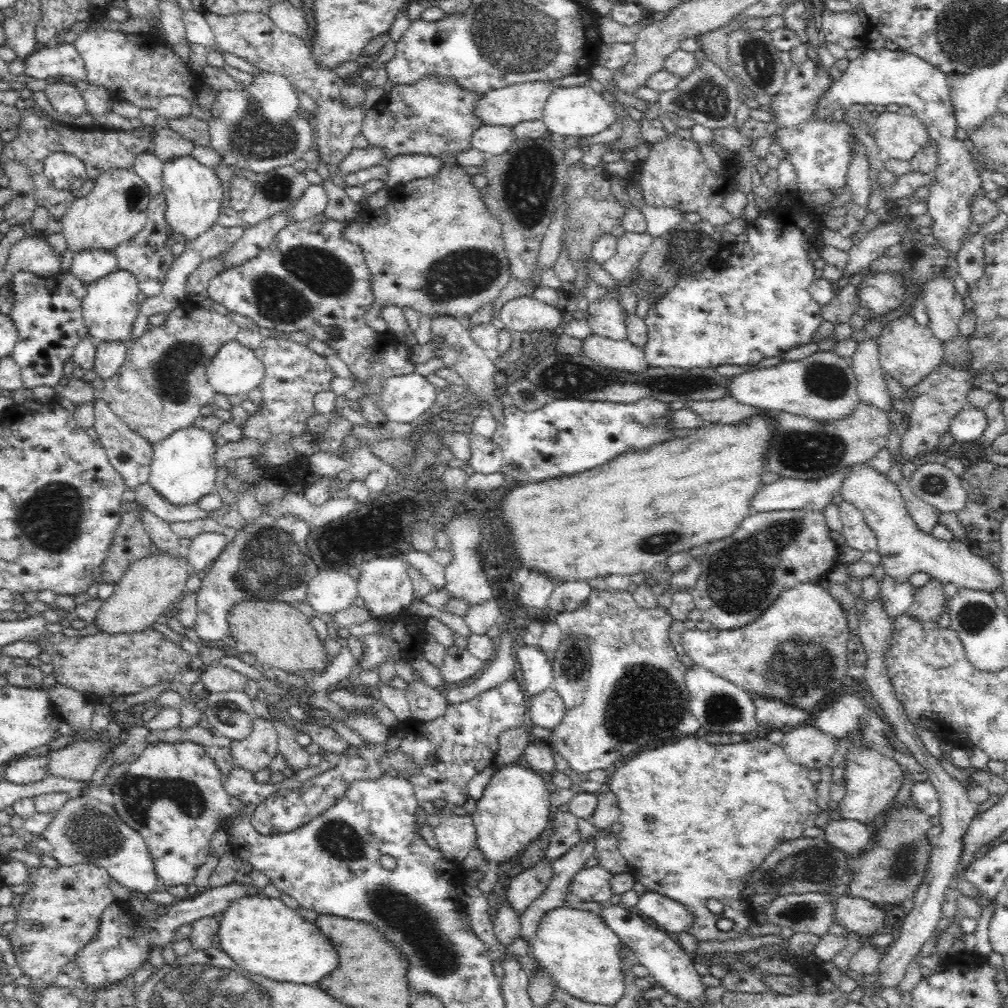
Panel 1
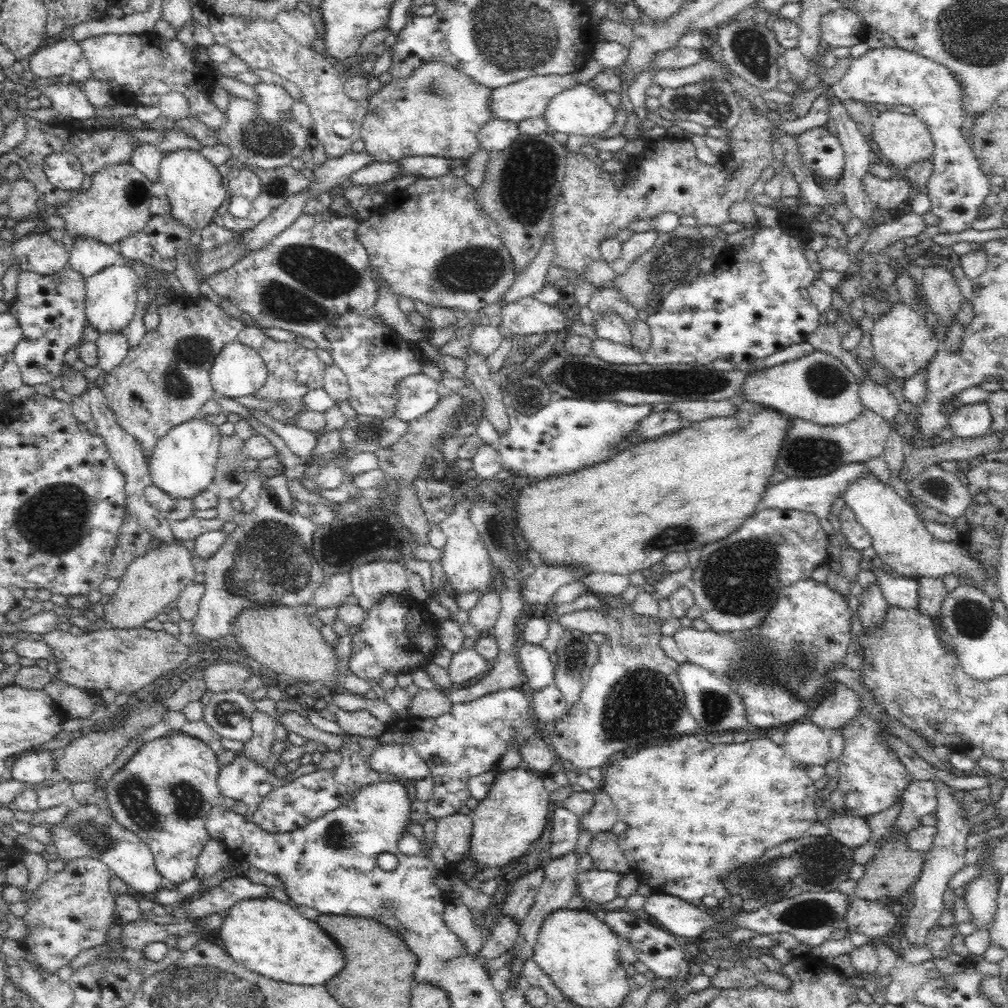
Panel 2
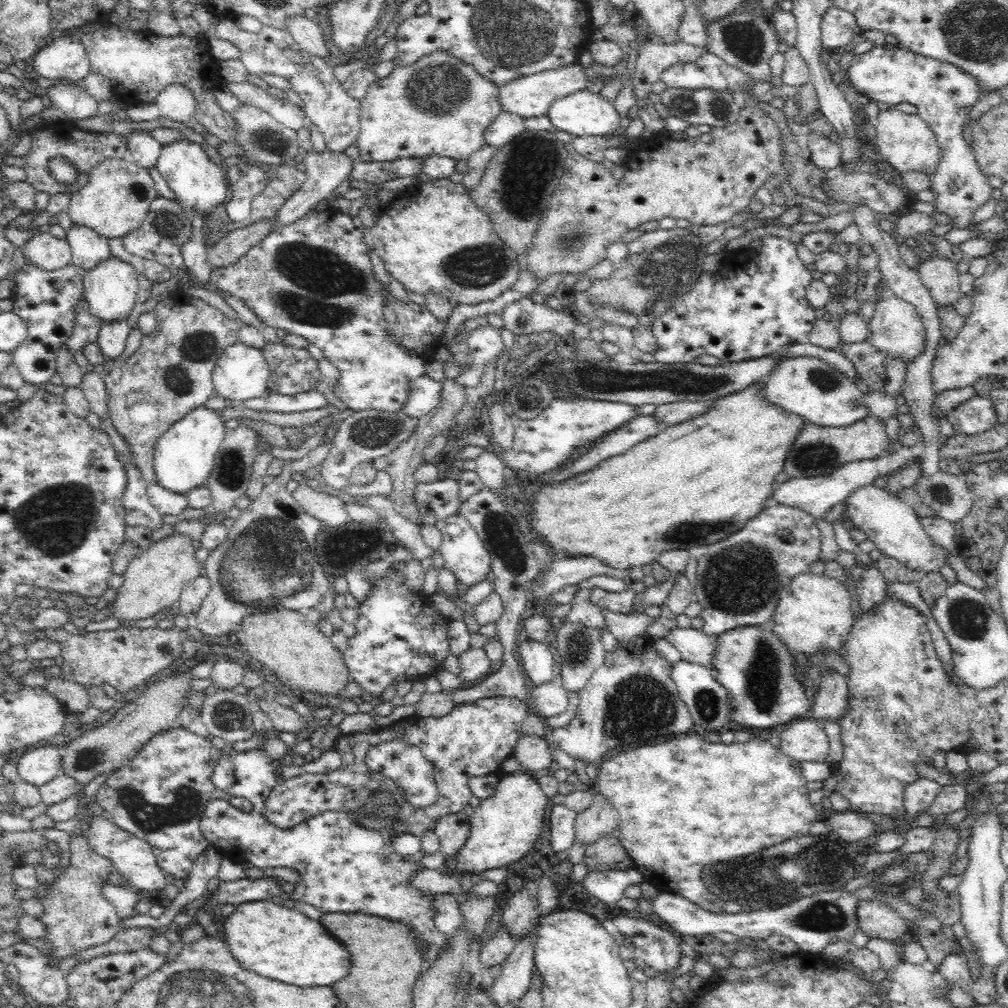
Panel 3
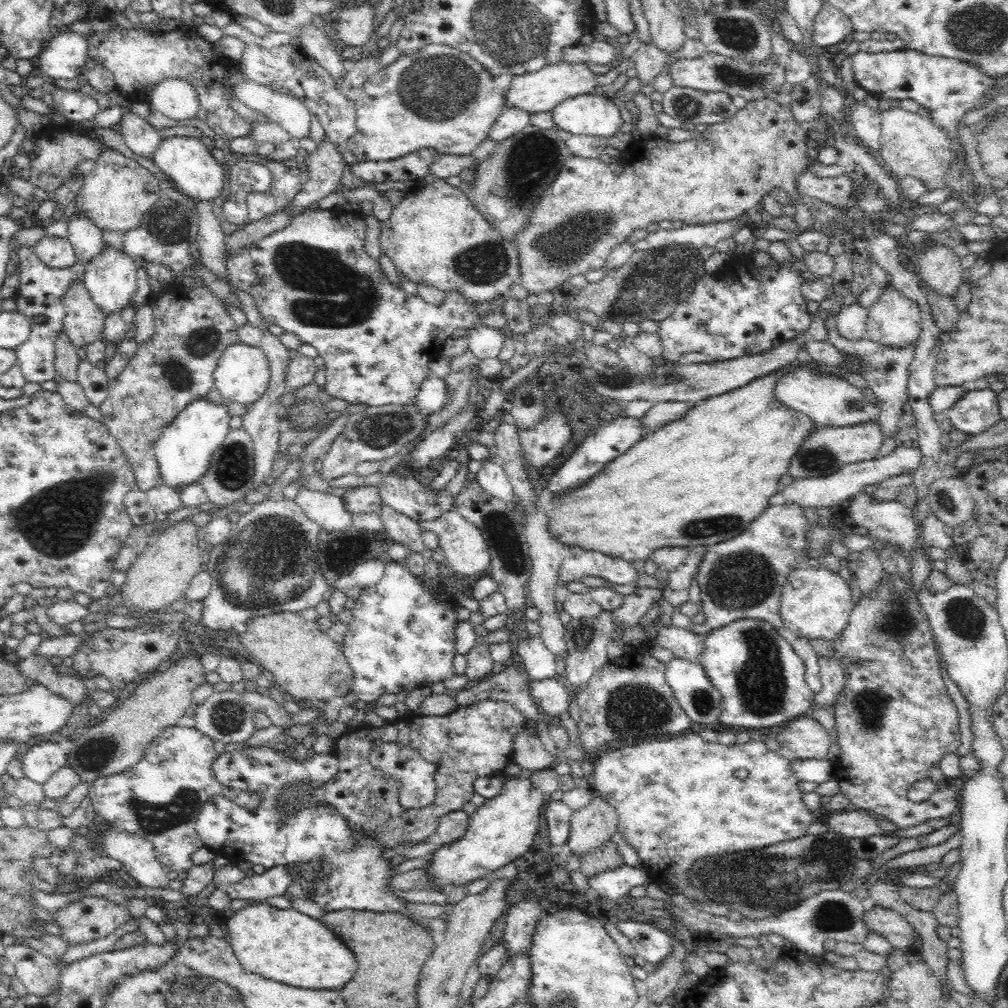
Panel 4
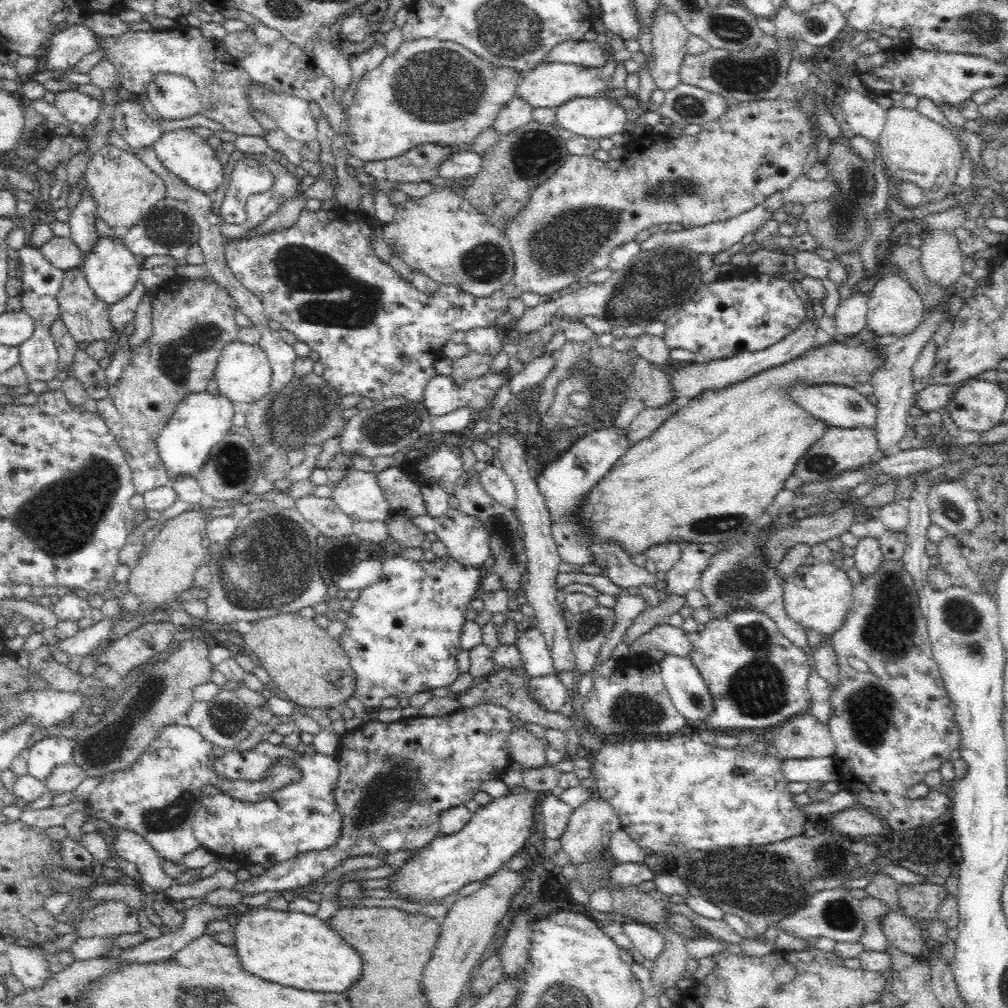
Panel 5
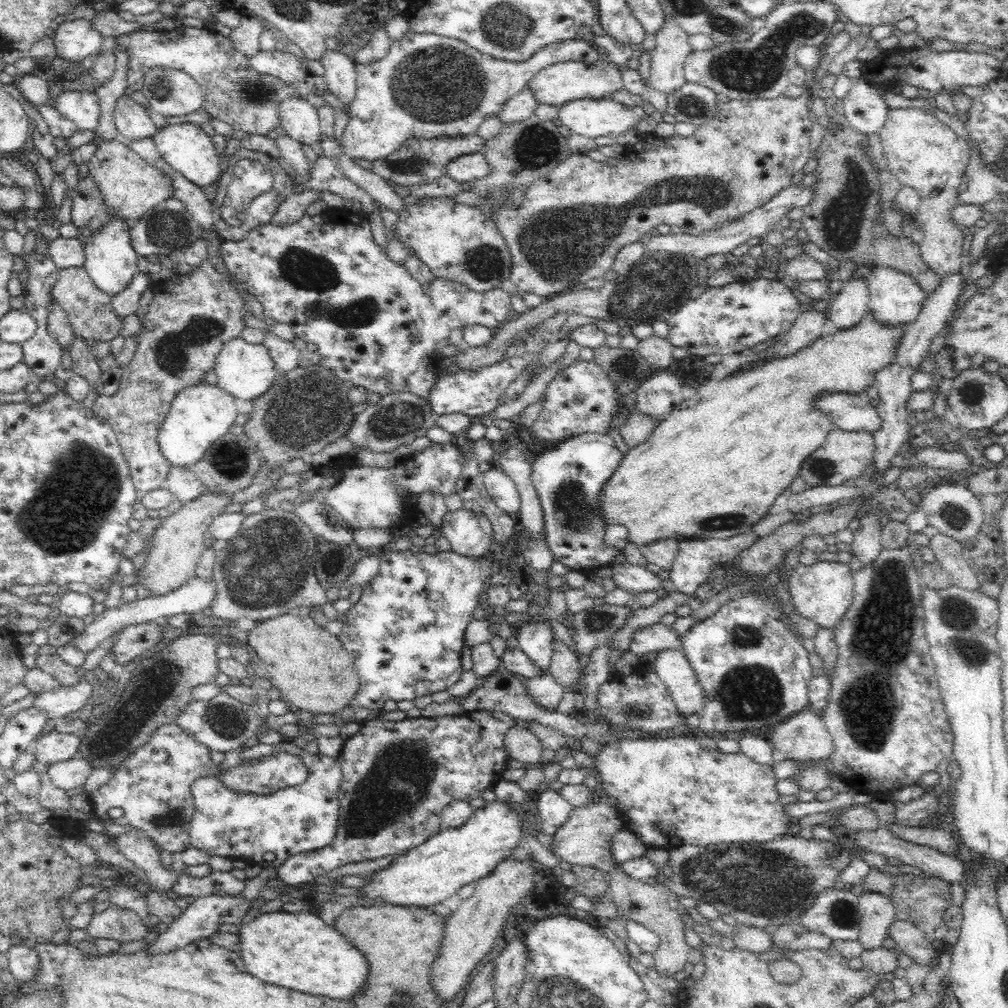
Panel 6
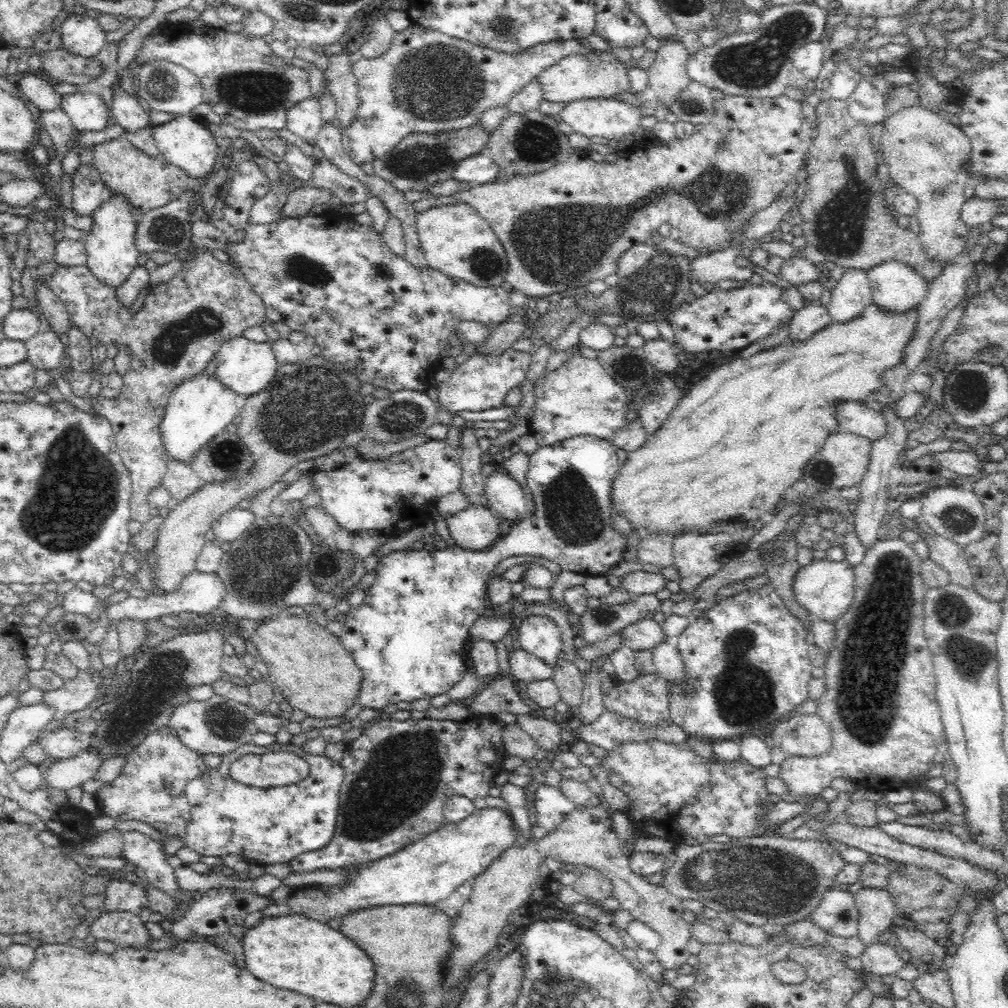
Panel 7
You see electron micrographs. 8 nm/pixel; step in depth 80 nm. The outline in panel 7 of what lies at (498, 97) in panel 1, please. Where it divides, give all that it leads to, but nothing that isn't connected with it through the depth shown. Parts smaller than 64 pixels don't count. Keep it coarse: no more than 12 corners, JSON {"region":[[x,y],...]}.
{"region":[[611,51],[568,54],[540,72],[544,100],[630,92]]}

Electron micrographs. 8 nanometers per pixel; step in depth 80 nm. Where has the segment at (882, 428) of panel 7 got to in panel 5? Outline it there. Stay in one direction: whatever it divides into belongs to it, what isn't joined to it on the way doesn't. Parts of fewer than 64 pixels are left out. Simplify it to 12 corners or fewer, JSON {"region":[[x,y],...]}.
{"region":[[790,388],[790,399],[828,427],[870,428],[877,406],[852,388]]}

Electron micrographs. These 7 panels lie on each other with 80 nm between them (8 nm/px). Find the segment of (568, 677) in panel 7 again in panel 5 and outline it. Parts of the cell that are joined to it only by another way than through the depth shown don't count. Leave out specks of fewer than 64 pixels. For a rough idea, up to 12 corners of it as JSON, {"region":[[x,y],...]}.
{"region":[[513,430],[498,466],[514,483],[528,572],[525,596],[552,673],[576,668],[556,601],[560,557],[544,497]]}

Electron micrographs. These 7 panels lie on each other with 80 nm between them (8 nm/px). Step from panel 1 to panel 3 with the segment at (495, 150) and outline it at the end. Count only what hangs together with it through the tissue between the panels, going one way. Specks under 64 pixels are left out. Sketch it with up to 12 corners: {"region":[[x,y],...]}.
{"region":[[502,112],[487,126],[486,145],[500,148],[525,130],[524,118]]}

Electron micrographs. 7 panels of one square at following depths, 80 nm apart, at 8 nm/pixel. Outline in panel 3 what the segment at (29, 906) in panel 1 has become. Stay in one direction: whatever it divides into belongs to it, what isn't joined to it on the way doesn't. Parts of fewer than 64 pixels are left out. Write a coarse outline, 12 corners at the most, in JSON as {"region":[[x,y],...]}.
{"region":[[73,836],[41,898],[50,962],[107,943],[121,918],[101,892],[115,866]]}

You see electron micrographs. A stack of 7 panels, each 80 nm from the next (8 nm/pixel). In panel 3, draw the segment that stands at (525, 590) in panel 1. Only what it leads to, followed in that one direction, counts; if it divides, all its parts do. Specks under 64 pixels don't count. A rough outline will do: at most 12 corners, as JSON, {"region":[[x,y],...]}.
{"region":[[561,555],[530,594],[551,596],[591,576],[630,582],[628,568],[593,556]]}

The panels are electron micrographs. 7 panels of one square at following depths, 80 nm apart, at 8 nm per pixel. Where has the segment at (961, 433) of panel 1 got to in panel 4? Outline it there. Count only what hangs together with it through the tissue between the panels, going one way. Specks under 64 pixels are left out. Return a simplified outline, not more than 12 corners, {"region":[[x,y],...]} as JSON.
{"region":[[992,388],[967,391],[946,413],[966,434],[1001,421]]}

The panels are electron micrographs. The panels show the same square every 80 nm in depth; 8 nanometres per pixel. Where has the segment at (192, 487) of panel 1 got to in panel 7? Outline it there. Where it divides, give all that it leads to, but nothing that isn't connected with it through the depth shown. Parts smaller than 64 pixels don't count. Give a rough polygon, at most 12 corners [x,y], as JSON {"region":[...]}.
{"region":[[206,372],[172,390],[160,425],[168,457],[189,463],[239,414]]}

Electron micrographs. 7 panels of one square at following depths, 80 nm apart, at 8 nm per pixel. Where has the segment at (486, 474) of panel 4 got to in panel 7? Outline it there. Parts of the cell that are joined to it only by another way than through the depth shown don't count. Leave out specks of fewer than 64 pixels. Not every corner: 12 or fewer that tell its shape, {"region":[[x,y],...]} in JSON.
{"region":[[505,474],[484,480],[488,506],[509,525],[525,518],[525,492]]}

